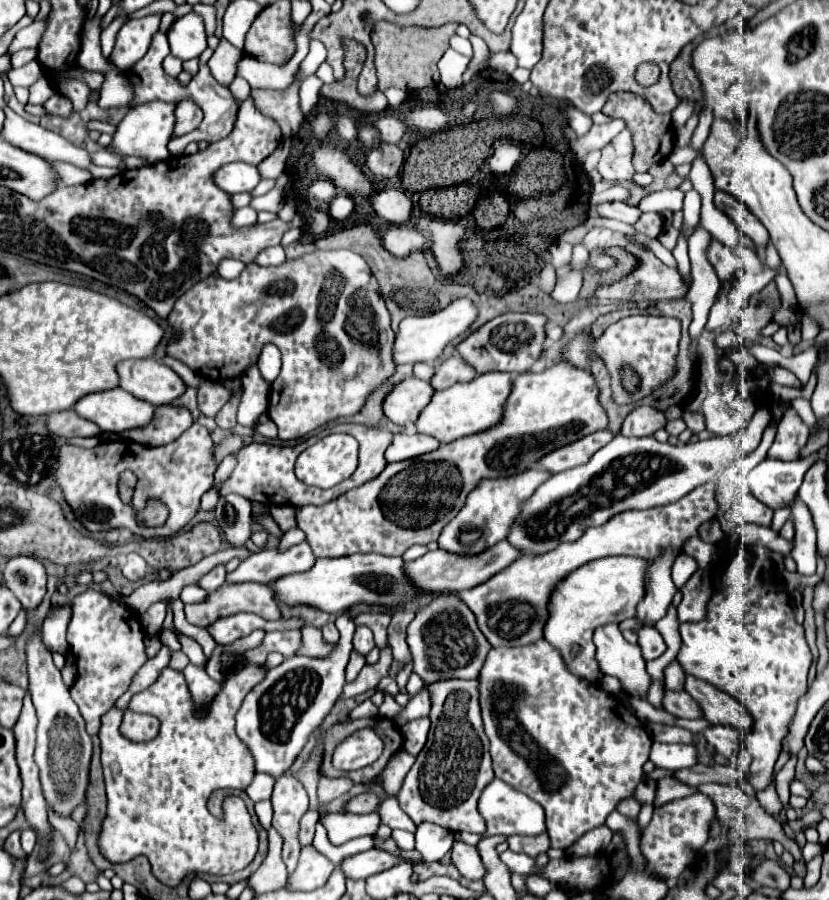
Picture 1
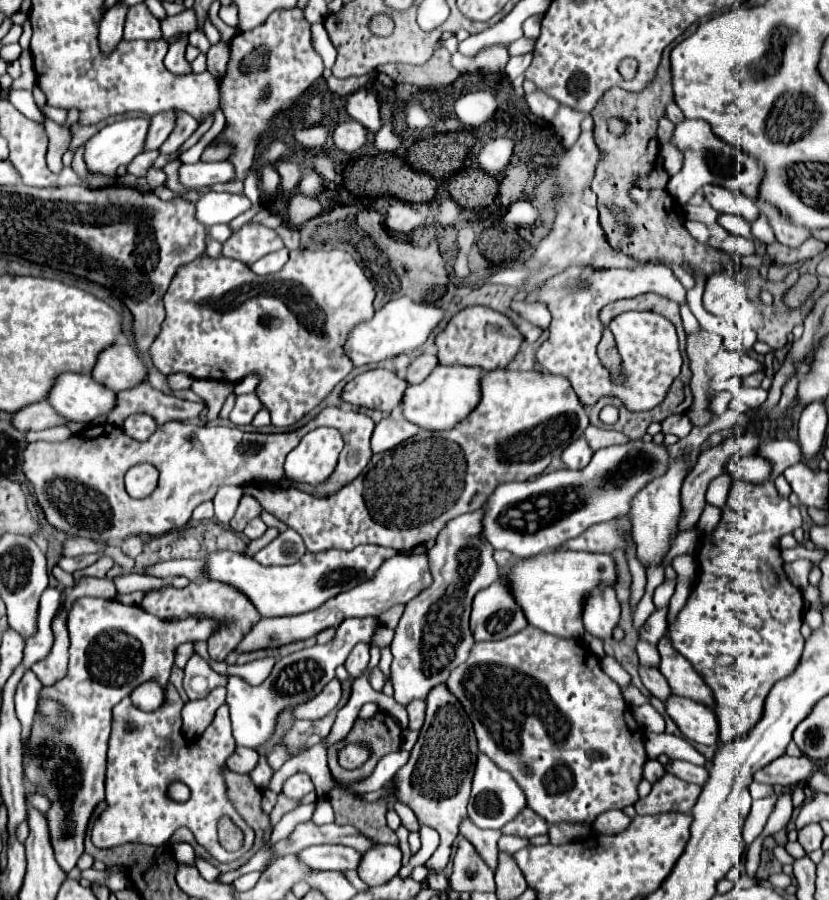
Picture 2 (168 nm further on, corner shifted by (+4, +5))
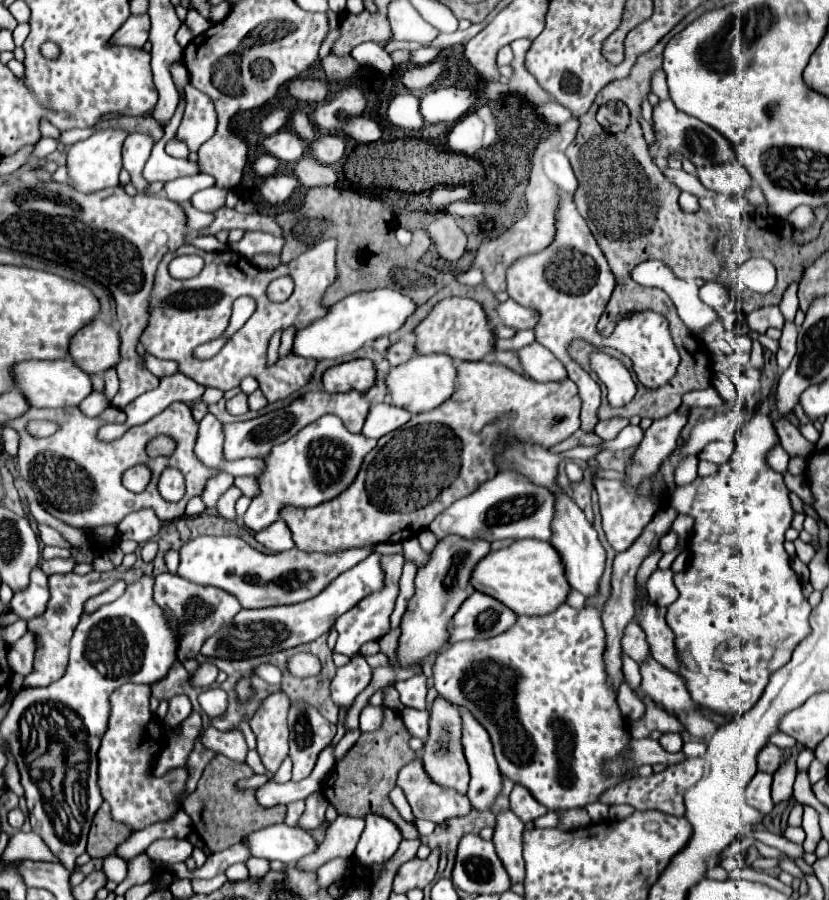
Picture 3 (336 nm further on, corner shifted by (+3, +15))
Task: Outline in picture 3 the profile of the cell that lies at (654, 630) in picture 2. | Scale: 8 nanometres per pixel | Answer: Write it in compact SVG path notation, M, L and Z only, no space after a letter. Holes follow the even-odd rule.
M655 570L647 580L647 594L653 604L669 606L677 598L677 588L673 584L671 570Z

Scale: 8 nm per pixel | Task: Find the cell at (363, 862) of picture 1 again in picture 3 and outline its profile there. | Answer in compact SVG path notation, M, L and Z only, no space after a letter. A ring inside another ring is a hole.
M273 824L255 830L241 840L253 858L267 858L279 862L297 862L317 850L317 842L299 828L287 824Z

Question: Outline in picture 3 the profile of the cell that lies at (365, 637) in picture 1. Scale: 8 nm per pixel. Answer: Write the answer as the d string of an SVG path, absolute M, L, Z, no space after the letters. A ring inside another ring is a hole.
M361 654L351 656L349 664L337 668L335 678L329 684L331 700L339 710L349 710L355 698L369 686L373 676L371 666L363 660Z

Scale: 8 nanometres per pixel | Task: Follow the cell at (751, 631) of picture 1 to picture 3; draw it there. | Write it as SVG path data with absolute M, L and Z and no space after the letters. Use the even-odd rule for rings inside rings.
M755 392L751 398L747 398L747 400L743 402L743 408L745 408L747 412L751 412L751 420L745 422L745 424L741 426L741 430L735 434L737 450L735 450L735 454L731 456L731 460L729 460L725 466L719 466L719 470L717 470L715 474L711 474L711 476L705 476L705 478L697 476L691 484L687 484L687 486L677 486L677 488L673 490L673 496L671 496L671 506L677 510L677 514L689 514L689 516L693 516L693 520L695 520L695 524L693 524L693 536L691 536L691 540L689 540L689 552L693 552L693 554L691 554L691 562L689 562L689 566L687 566L683 572L675 574L675 586L677 586L677 590L679 590L679 596L677 596L677 600L667 608L667 614L665 614L667 626L669 626L669 628L673 630L673 634L675 634L675 650L677 650L677 660L679 660L679 670L677 670L677 674L685 680L687 692L691 694L691 698L693 698L699 706L707 706L707 708L711 708L713 712L727 714L727 716L741 716L741 714L745 714L747 710L751 710L751 708L757 704L757 700L761 698L761 694L763 694L763 690L765 690L765 686L767 686L767 682L769 682L771 672L783 668L783 666L791 660L791 654L793 654L795 646L797 646L803 638L807 638L809 632L811 632L809 622L807 622L809 612L811 612L811 606L809 606L809 602L805 600L805 596L801 594L801 580L799 580L799 576L793 572L793 568L791 568L791 558L789 558L789 554L787 554L785 548L783 548L783 542L785 542L785 536L783 536L783 534L785 534L785 530L791 526L791 518L793 518L793 508L791 508L791 502L789 502L789 490L787 490L787 486L785 486L785 482L783 482L783 476L781 476L779 472L771 470L771 468L767 466L767 460L765 460L767 452L779 442L779 436L777 436L777 432L775 432L775 428L773 428L773 424L771 424L771 420L769 420L769 416L763 414L763 412L759 412L759 404L761 404L761 394L759 394L759 392Z

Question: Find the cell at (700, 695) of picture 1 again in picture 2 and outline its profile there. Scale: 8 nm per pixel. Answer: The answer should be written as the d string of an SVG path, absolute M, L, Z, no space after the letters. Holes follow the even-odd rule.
M668 638L660 640L658 652L662 656L662 662L660 662L658 670L666 676L672 692L714 708L712 690L706 686L706 682L702 682L702 676L692 670L690 662L686 658L682 658L682 654L678 654L672 648Z

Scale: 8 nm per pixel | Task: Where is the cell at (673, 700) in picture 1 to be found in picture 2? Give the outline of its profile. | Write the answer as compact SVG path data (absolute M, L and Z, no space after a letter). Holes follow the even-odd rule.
M640 668L640 676L642 676L642 684L648 688L648 692L652 696L656 696L662 702L666 698L670 698L672 690L670 690L666 678L662 678L662 674L660 674L658 668Z

